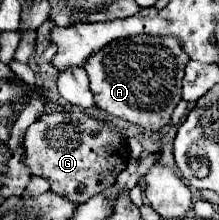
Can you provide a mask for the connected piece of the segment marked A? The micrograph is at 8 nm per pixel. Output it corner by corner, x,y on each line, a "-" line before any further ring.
137,35
117,39
85,61
85,71
91,81
95,103
105,113
157,131
169,123
173,109
181,101
183,69
189,55
181,49
177,39

